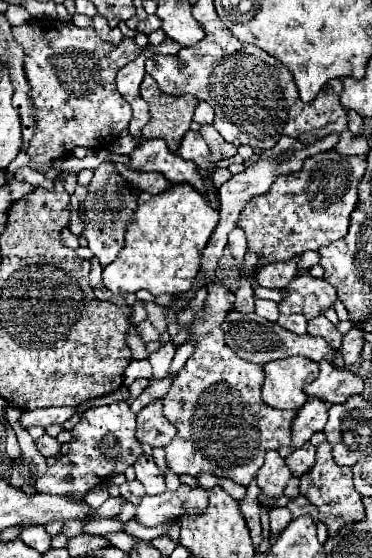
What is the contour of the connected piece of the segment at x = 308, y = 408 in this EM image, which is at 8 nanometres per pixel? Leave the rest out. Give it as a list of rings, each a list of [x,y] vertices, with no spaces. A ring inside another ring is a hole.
[[[309,398],[303,408],[297,410],[297,416],[291,424],[291,444],[295,448],[303,446],[305,440],[313,436],[313,432],[323,430],[327,422],[327,404],[319,398]]]

